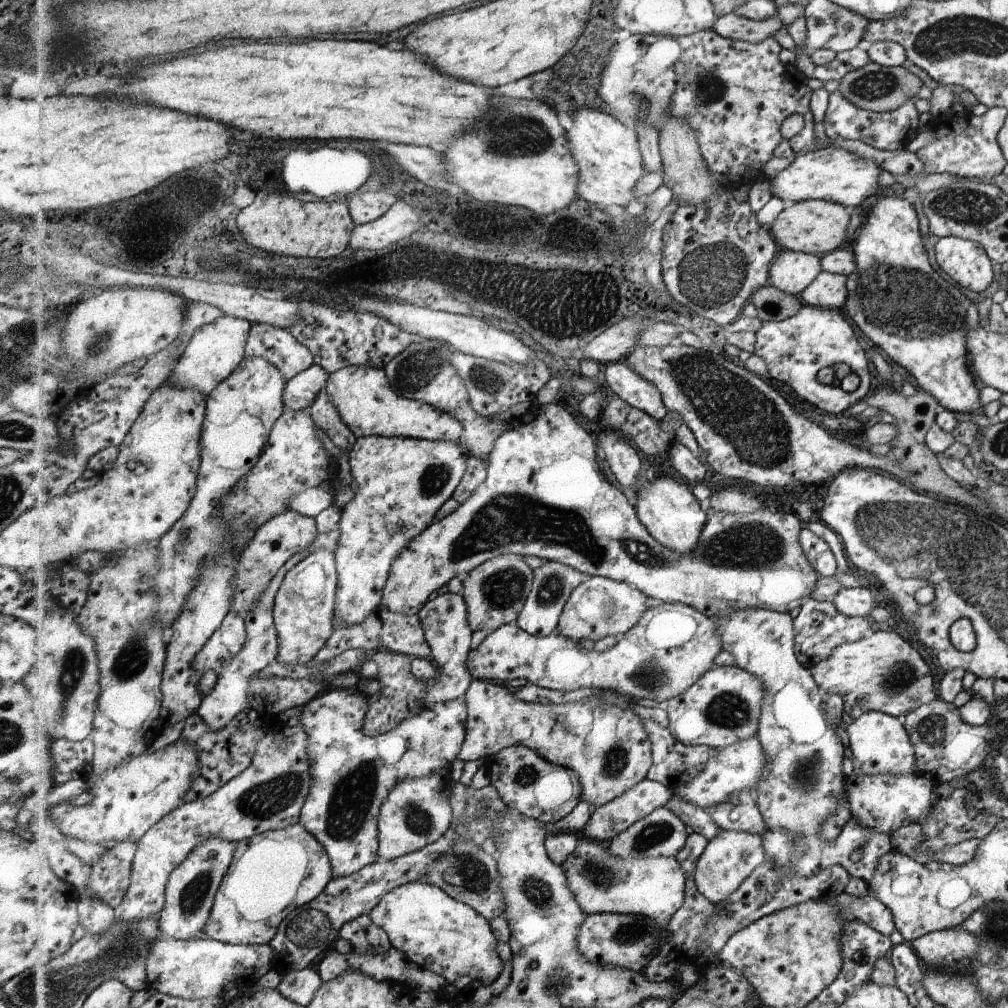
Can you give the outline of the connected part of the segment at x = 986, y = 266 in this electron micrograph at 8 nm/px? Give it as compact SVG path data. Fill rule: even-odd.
M941 237L934 245L934 256L939 268L959 286L973 292L981 292L989 287L993 270L989 256L985 256L978 242Z

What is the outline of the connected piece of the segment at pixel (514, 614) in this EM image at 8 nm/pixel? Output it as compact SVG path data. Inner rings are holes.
M517 553L498 556L478 566L475 570L471 570L462 579L462 594L468 606L474 631L495 632L503 626L518 622L527 599L530 597L535 578L534 569L523 557Z

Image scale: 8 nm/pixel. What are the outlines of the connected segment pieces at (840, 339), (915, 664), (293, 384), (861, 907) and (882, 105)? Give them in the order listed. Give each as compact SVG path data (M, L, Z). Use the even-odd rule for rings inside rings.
M805 304L795 316L784 321L763 321L763 326L759 328L755 335L756 342L753 353L767 362L767 366L769 366L768 374L777 380L781 380L781 382L785 382L796 395L824 412L829 414L846 413L849 406L853 406L853 404L857 404L861 400L866 400L866 396L869 396L871 386L873 386L871 384L871 362L867 358L869 352L863 350L855 330L851 328L851 324L837 310ZM837 362L839 364L848 364L851 370L860 378L860 384L853 392L846 392L836 385L830 387L817 381L817 372L821 368L833 366Z
M885 630L875 631L872 638L842 644L835 648L831 658L812 669L821 689L827 690L829 695L840 696L846 718L852 722L871 710L893 717L906 715L922 704L933 702L935 698L933 680L925 662L901 637Z
M317 364L287 381L283 392L284 407L291 411L309 410L317 394L328 386L330 374Z
M847 893L841 894L839 898L839 908L845 914L855 916L855 919L863 921L867 926L871 926L882 935L890 936L895 932L895 926L891 912L885 904L881 904L879 899L867 894L865 897L853 897Z
M871 61L867 66L849 72L842 78L838 90L855 106L874 113L884 113L899 108L907 100L915 100L914 96L921 85L922 82L916 75L901 66L885 68Z

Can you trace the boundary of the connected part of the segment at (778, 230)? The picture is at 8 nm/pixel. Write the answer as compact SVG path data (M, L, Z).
M805 200L787 207L777 218L771 229L782 249L807 252L824 256L837 250L846 241L852 228L853 216L847 212L845 204L837 204L827 200Z

